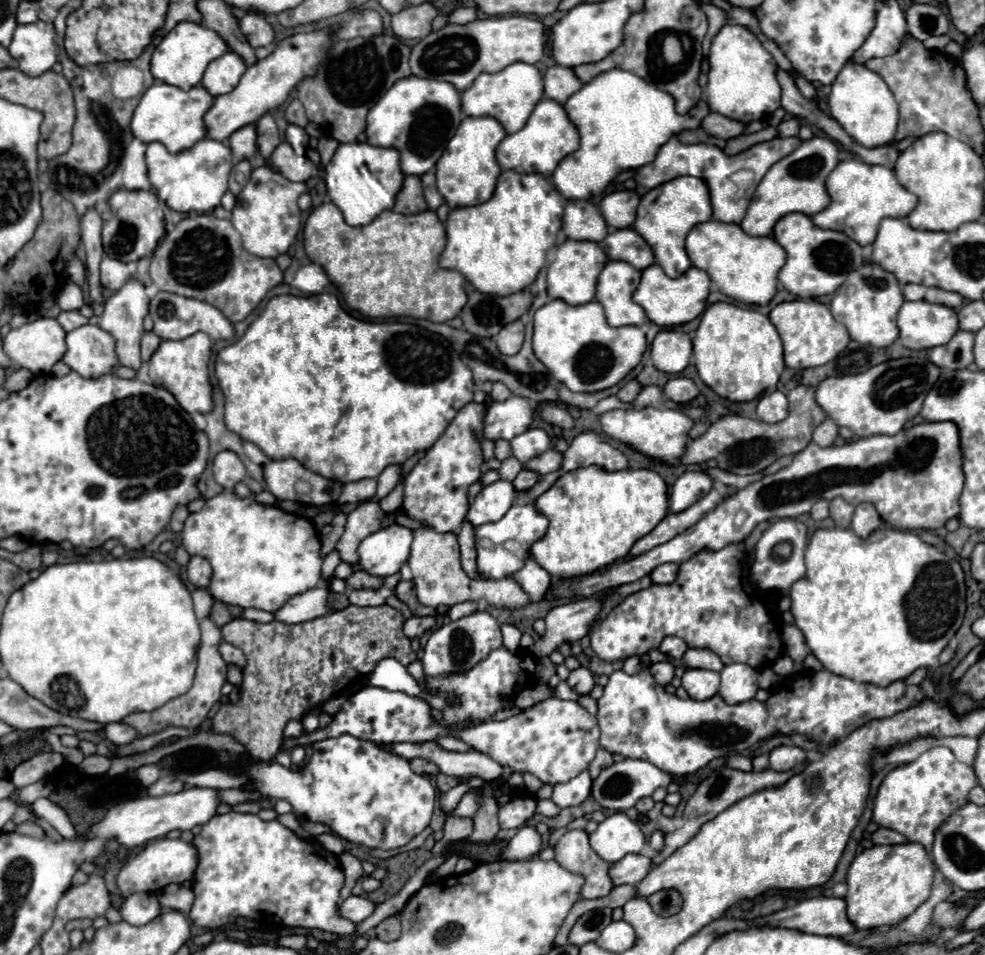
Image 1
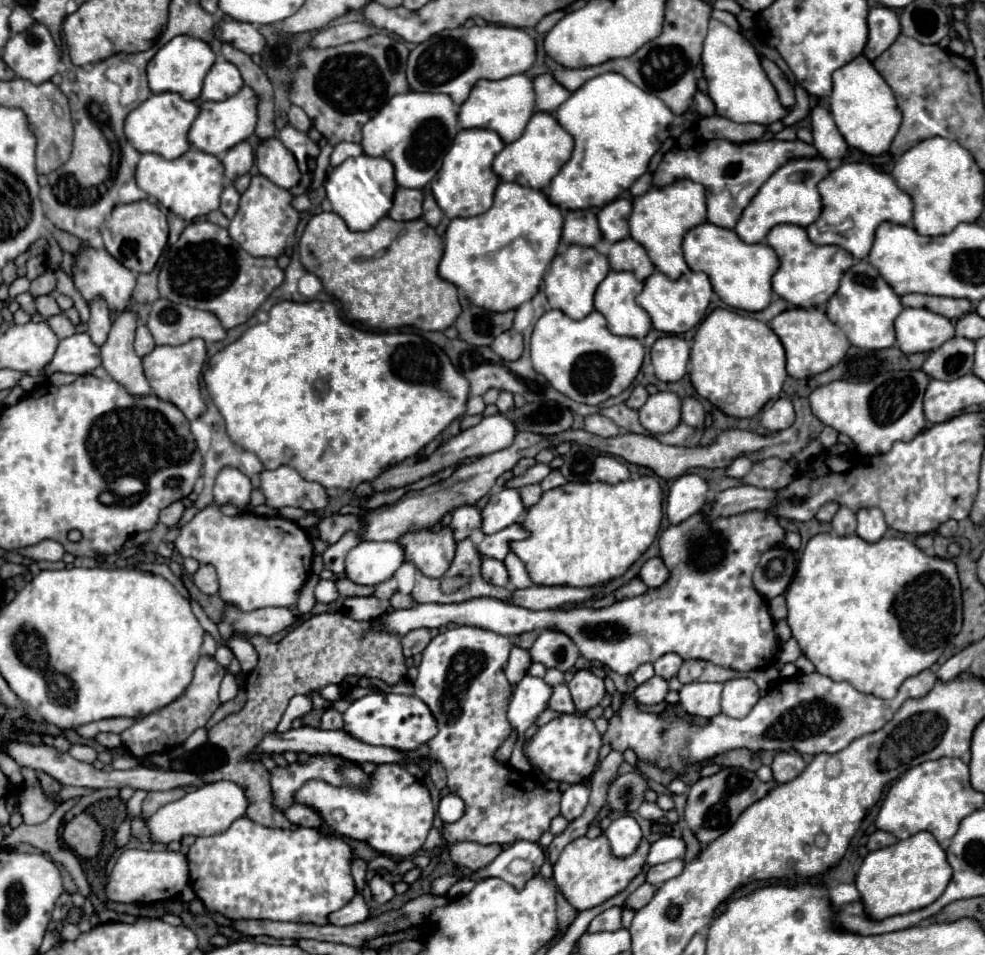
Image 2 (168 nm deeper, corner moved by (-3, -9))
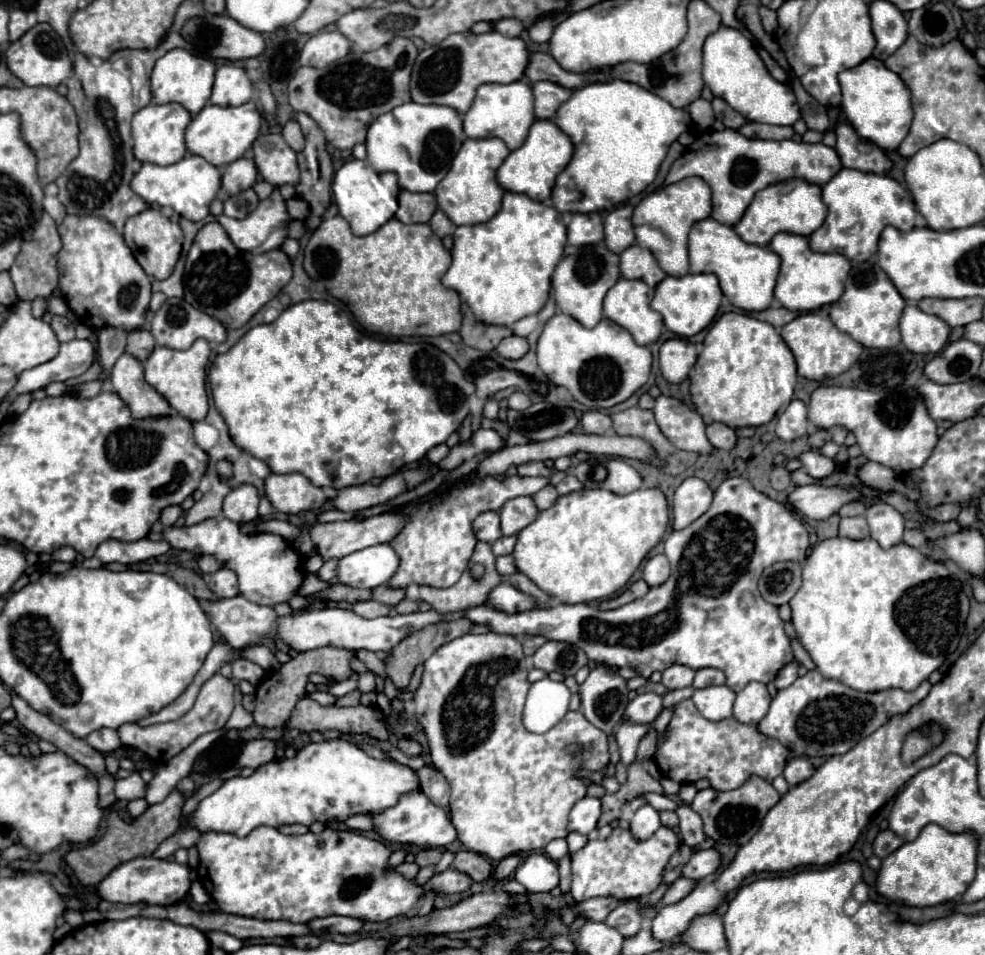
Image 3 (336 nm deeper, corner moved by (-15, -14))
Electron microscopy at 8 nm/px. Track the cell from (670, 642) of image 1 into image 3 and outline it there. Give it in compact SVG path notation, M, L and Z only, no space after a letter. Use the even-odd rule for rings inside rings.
M671 665L663 671L663 679L661 683L673 691L673 689L681 689L681 687L689 687L693 683L693 677L695 677L695 671L691 667L685 667L685 665Z

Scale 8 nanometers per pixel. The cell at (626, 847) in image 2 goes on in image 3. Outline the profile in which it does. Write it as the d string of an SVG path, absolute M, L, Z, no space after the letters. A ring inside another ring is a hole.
M643 805L637 809L633 821L631 821L631 833L637 837L637 839L647 839L651 837L657 829L661 827L661 821L659 821L659 813L651 807L651 805Z

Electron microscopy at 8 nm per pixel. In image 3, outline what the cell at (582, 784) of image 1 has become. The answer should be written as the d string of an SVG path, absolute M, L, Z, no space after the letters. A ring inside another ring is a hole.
M583 797L575 803L575 807L569 813L569 831L577 831L583 835L589 835L593 829L597 829L597 821L601 815L601 803L593 797Z

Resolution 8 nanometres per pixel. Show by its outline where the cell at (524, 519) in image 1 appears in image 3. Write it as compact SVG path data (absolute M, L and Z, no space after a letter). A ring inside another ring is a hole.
M511 535L511 537L499 537L499 539L491 545L491 547L493 547L493 553L495 553L495 555L509 555L509 553L513 553L515 541L517 541L515 535Z

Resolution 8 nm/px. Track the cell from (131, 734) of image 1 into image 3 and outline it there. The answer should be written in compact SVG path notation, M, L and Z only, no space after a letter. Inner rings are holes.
M99 729L99 731L93 731L87 735L87 743L91 747L95 747L97 751L101 753L111 753L115 749L121 747L119 743L119 735L115 729Z

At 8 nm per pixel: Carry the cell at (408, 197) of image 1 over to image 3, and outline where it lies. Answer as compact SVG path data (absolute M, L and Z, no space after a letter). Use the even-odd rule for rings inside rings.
M399 193L399 209L395 217L401 223L429 223L431 215L437 209L437 201L433 193Z

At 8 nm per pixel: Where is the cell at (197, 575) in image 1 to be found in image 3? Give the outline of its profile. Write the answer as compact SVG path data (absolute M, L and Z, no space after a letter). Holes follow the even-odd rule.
M221 567L219 571L215 571L211 575L205 575L203 579L205 579L205 583L209 585L209 589L217 597L235 597L235 595L239 595L237 575L231 569L227 569L227 567Z

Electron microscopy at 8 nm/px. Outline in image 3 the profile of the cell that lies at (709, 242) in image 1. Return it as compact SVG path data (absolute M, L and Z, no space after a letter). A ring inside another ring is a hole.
M707 217L697 221L689 231L689 271L715 273L719 277L723 295L735 307L743 311L763 311L773 301L775 279L779 273L779 255L775 255L769 247L745 243L739 239L739 235L735 235L733 227L715 223L715 219Z

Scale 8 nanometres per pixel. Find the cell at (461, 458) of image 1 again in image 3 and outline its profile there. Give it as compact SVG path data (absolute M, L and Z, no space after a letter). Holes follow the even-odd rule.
M485 511L481 513L475 523L475 533L477 533L477 539L479 541L485 541L485 543L493 543L495 539L501 537L501 527L499 527L499 515L495 511Z

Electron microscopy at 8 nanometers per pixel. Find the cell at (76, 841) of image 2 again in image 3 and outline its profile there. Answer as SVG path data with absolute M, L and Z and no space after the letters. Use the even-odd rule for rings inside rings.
M175 789L167 795L165 801L161 801L157 805L149 805L147 811L143 815L139 815L133 823L123 823L117 813L111 813L109 819L107 819L105 835L99 841L89 843L85 847L73 847L65 855L65 863L75 871L75 877L83 885L97 885L117 865L121 865L125 861L131 861L135 857L143 857L143 853L153 853L159 847L161 841L169 839L181 825L181 807L183 807L183 803L185 803L183 795Z

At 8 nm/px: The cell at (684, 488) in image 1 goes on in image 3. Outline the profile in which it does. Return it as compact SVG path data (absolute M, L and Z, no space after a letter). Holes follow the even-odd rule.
M685 479L673 495L673 529L683 529L699 519L709 509L711 499L713 491L703 479Z

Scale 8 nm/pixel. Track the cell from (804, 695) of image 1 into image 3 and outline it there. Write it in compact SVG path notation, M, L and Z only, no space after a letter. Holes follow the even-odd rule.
M813 669L805 677L797 677L787 689L777 691L769 713L761 719L757 729L773 739L779 739L795 755L831 757L847 753L851 747L855 747L855 743L887 723L891 715L907 713L915 703L925 699L929 689L931 683L923 681L915 691L885 689L877 693L861 693L839 681L825 679L817 669Z

